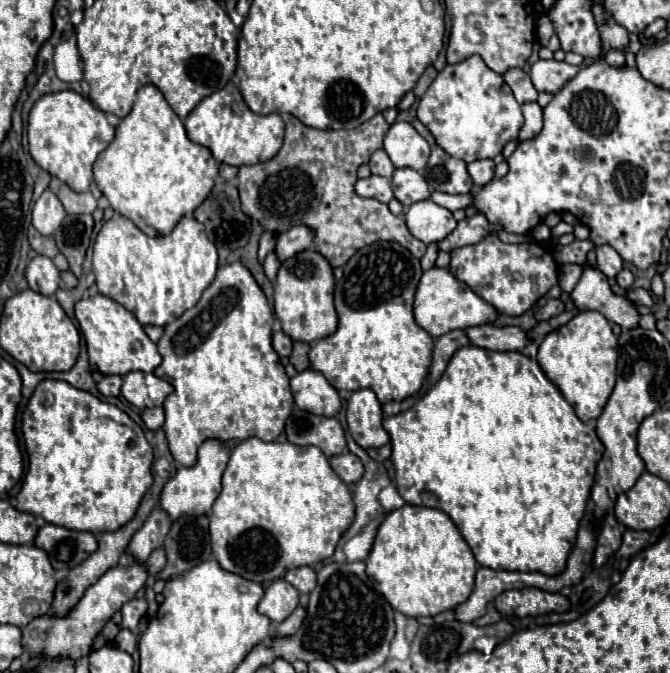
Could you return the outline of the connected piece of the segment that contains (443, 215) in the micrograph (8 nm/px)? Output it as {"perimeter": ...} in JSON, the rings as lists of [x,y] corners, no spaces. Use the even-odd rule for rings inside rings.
{"perimeter":[[[431,200],[411,204],[405,212],[405,220],[409,232],[425,244],[443,240],[457,226],[453,214]]]}

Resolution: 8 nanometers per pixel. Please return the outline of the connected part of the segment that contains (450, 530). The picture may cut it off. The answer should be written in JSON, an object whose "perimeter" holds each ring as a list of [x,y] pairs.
{"perimeter":[[[411,504],[393,510],[381,520],[373,542],[373,554],[369,554],[365,564],[367,564],[367,574],[375,580],[377,590],[385,596],[385,600],[393,606],[393,610],[411,618],[437,616],[449,608],[457,608],[459,604],[463,604],[473,592],[475,572],[479,568],[471,548],[467,546],[461,532],[445,512],[437,508],[423,508]]]}

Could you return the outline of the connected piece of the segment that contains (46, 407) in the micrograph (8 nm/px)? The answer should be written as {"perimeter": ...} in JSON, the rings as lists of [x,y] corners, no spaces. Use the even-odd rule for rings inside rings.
{"perimeter":[[[63,380],[39,382],[23,412],[23,434],[29,468],[23,478],[21,492],[17,494],[15,508],[41,518],[43,522],[93,534],[119,530],[133,518],[143,494],[153,484],[153,448],[147,442],[143,428],[117,406],[105,404],[97,396],[77,390]]]}

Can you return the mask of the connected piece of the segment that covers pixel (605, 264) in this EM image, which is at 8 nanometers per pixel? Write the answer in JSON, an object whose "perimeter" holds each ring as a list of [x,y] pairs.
{"perimeter":[[[599,246],[597,248],[597,268],[605,276],[617,276],[619,270],[623,268],[623,260],[611,246]]]}

